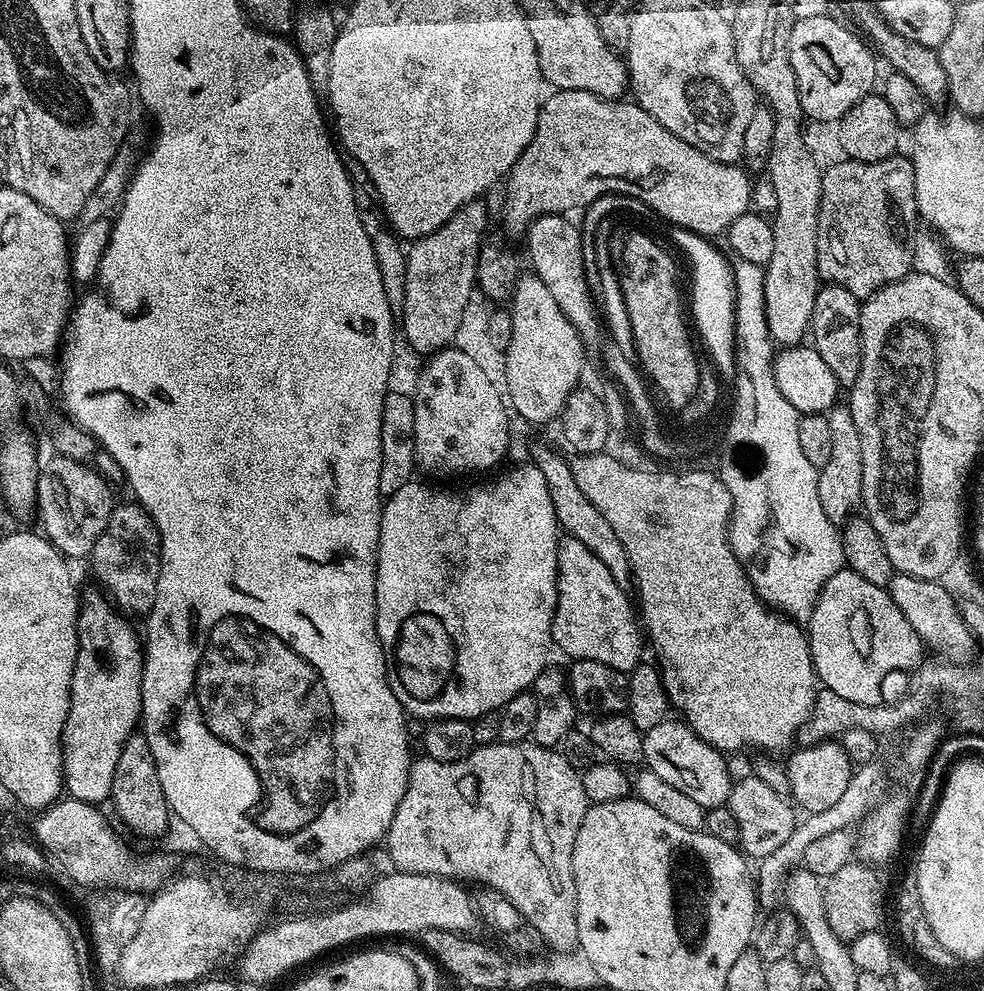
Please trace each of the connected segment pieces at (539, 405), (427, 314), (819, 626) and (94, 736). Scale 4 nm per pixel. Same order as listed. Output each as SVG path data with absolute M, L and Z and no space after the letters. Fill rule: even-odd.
M524 274L517 279L510 293L511 300L514 334L510 334L510 346L504 353L511 411L534 424L555 421L568 395L581 383L586 355L584 343L566 314L562 314L558 302L554 302L550 290L546 290L535 274Z
M483 199L472 200L469 204L463 204L460 209L450 217L444 225L438 230L434 230L430 234L426 234L420 240L411 241L410 247L406 252L406 298L404 299L404 307L402 315L404 315L404 328L402 324L402 336L408 339L408 344L416 352L424 352L423 354L431 353L433 350L447 348L453 343L455 338L455 331L458 330L458 324L462 317L462 312L466 310L467 304L474 299L472 287L475 289L478 284L478 277L476 275L476 267L480 261L480 249L485 243L484 231L488 228L488 208L484 205Z
M847 566L839 568L826 582L806 621L806 635L810 641L812 667L816 670L819 683L842 698L850 698L856 706L875 706L885 699L884 679L897 674L908 674L911 668L921 667L925 659L925 645L920 635L906 622L906 614L898 610L887 587L879 588L874 582L866 582L862 574L854 574Z
M103 591L83 593L80 602L80 616L76 629L80 631L80 653L72 675L70 710L64 723L64 786L73 800L87 804L103 805L112 795L114 766L118 766L118 754L129 736L137 731L141 723L142 670L144 669L144 649L141 637L127 624L125 617L114 607L111 599Z

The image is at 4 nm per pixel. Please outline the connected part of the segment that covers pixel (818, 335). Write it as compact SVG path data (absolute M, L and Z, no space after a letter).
M825 283L816 291L816 301L810 325L810 344L818 350L822 362L826 362L837 385L855 384L862 370L862 334L860 333L861 301L850 290L837 284Z

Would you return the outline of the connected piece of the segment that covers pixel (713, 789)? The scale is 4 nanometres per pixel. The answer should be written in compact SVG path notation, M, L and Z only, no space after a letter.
M680 718L658 722L658 726L651 728L644 738L643 763L647 771L658 774L658 778L663 778L669 786L682 790L682 794L694 798L694 802L706 810L727 804L732 792L734 776L728 773L728 764L724 760L727 760L725 753L698 738L698 734L694 734L694 730Z

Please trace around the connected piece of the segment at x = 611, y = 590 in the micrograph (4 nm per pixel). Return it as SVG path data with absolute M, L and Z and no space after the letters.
M565 535L556 546L556 575L556 613L552 619L553 645L557 649L560 647L566 655L572 656L573 661L602 662L625 674L637 668L642 663L643 656L640 655L644 652L644 644L646 648L642 624L634 611L629 593L623 592L618 582L610 578L610 570L606 570L606 566L602 566L602 562L598 562L598 558L590 554L586 546L582 546L582 542L578 542L573 536Z

